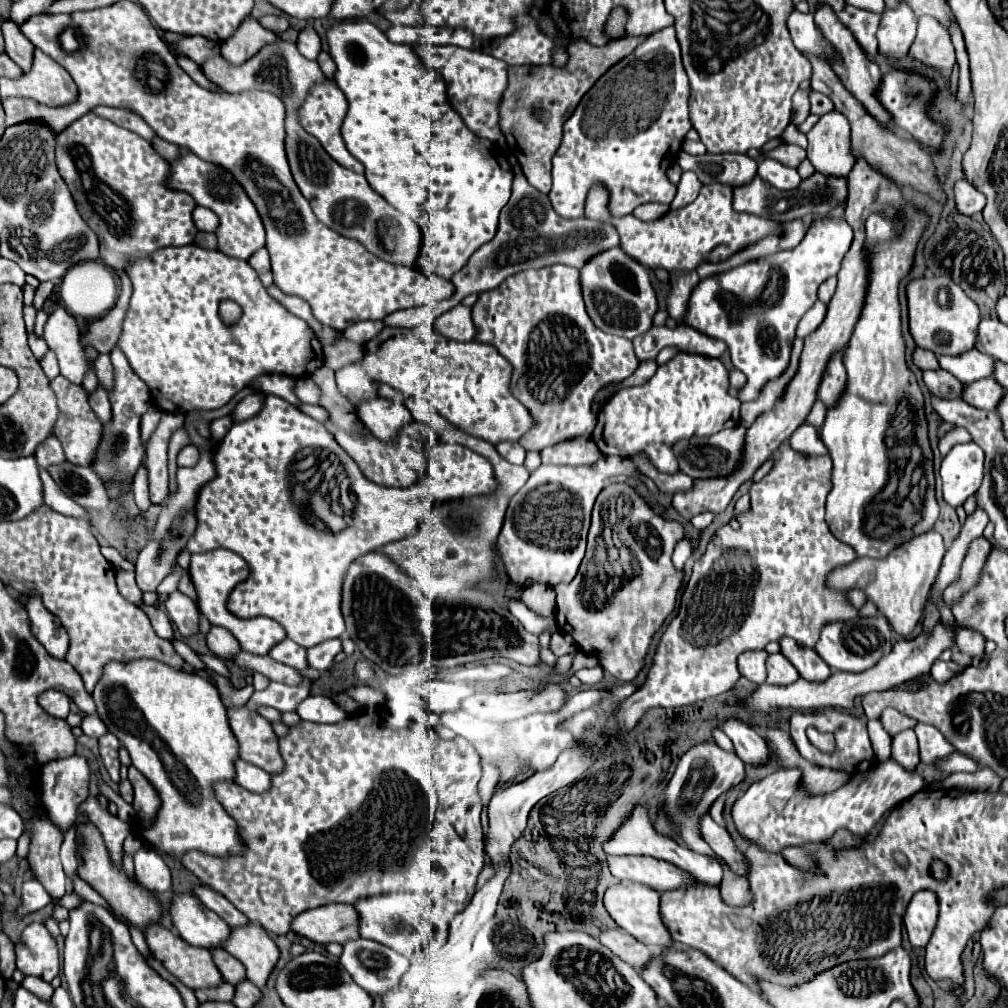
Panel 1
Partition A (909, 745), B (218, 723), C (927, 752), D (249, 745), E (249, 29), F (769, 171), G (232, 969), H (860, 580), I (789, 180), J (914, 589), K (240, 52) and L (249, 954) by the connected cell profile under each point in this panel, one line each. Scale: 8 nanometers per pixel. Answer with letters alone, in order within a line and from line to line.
A
B
C
D
E K
F I
G
H J
L

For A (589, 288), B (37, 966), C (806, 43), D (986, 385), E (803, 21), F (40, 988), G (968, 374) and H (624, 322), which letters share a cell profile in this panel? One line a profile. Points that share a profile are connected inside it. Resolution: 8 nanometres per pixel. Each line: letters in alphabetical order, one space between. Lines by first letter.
A H
B
C E
D
F
G

